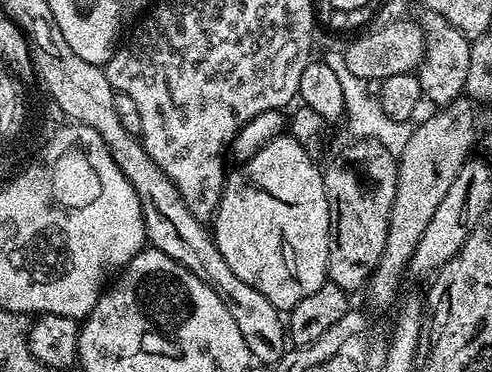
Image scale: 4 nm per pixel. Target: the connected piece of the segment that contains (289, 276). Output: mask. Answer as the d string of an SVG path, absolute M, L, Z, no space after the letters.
M290 136L272 138L245 163L226 175L223 195L213 215L213 237L225 264L245 284L257 288L281 312L289 312L305 296L317 292L328 281L329 200L323 187L323 170L315 167L312 155Z

